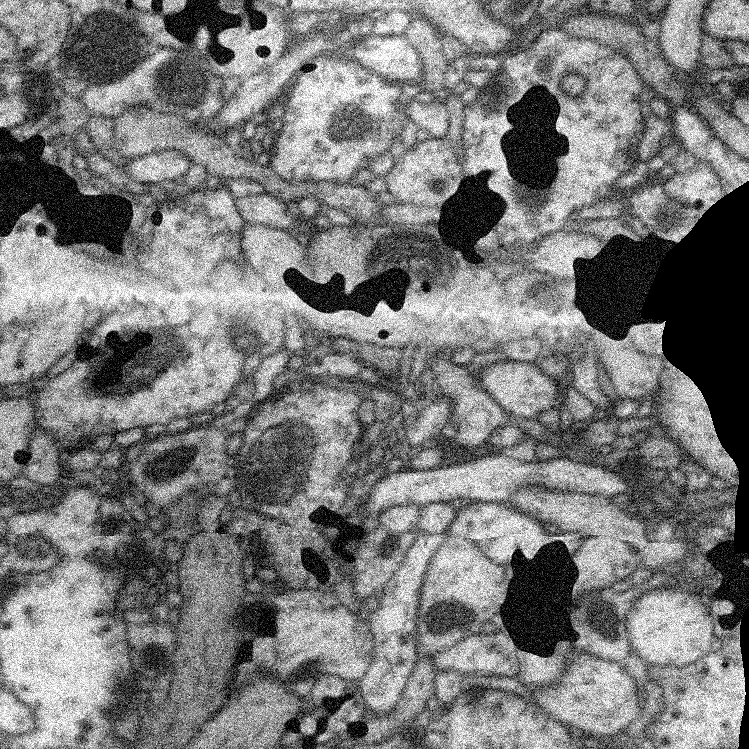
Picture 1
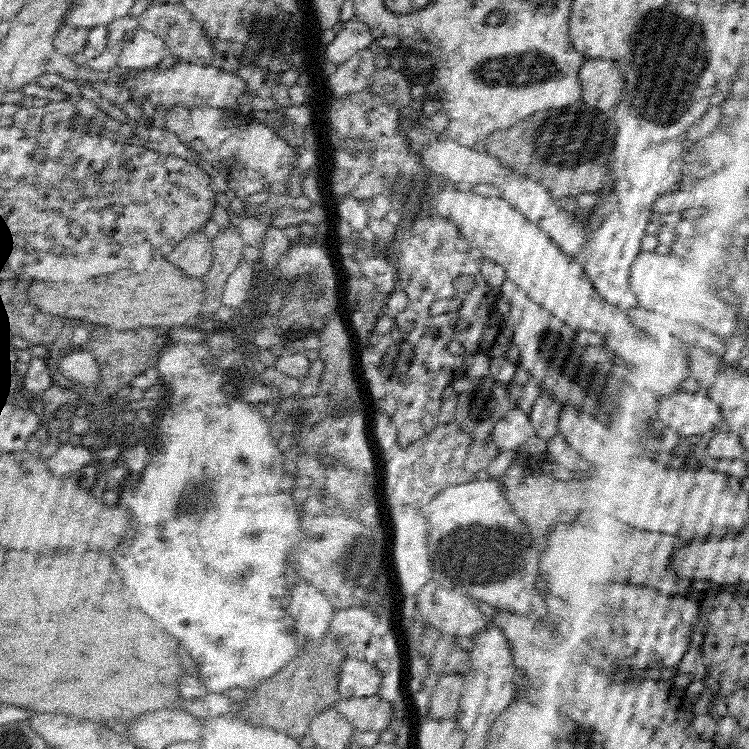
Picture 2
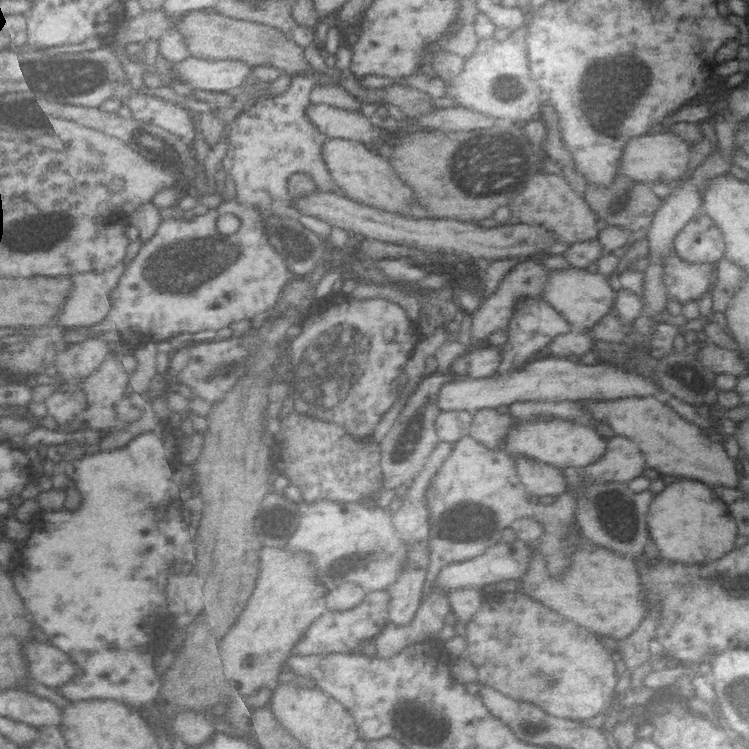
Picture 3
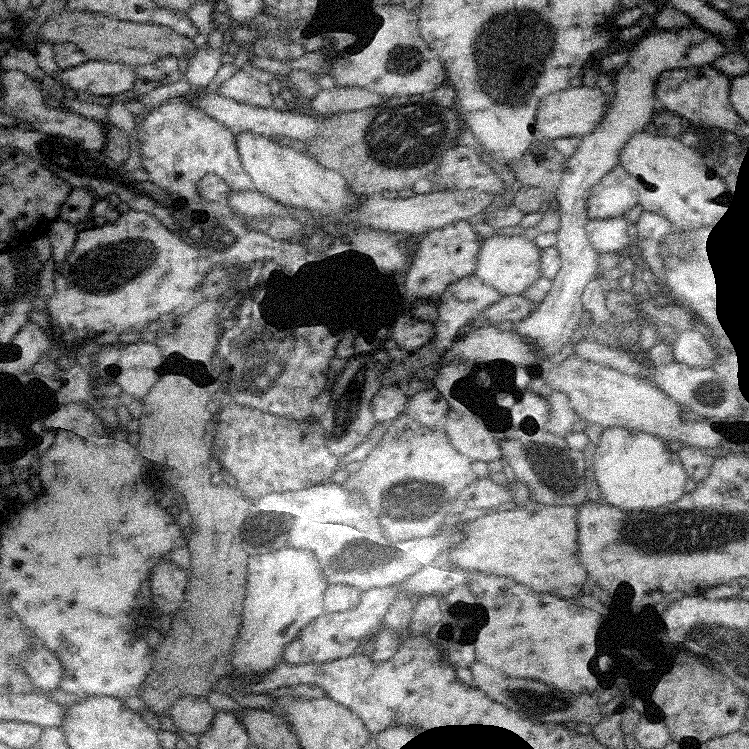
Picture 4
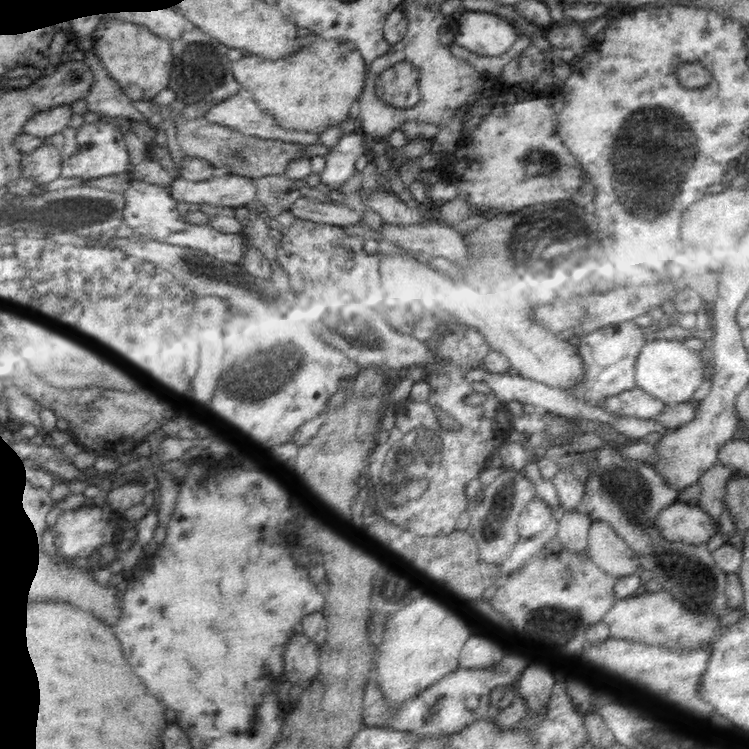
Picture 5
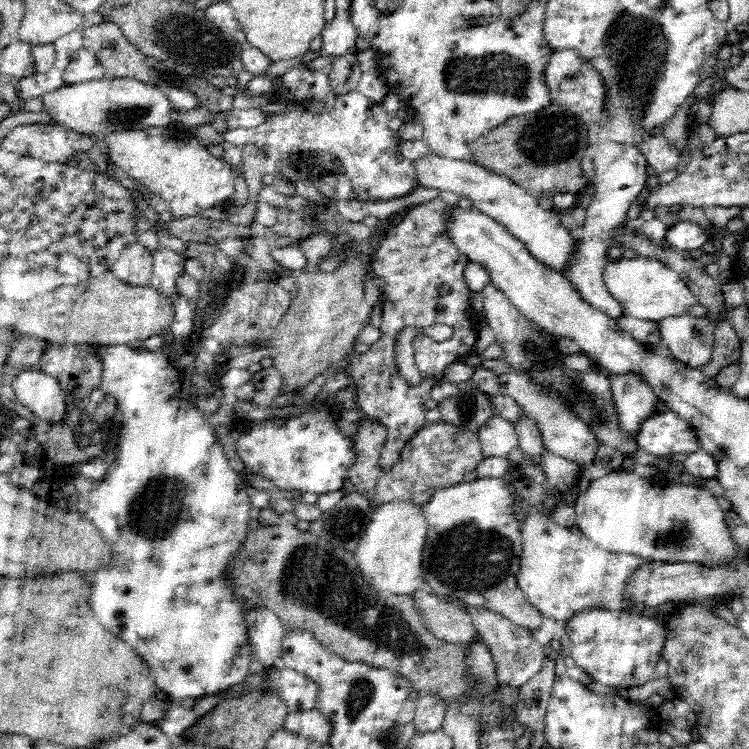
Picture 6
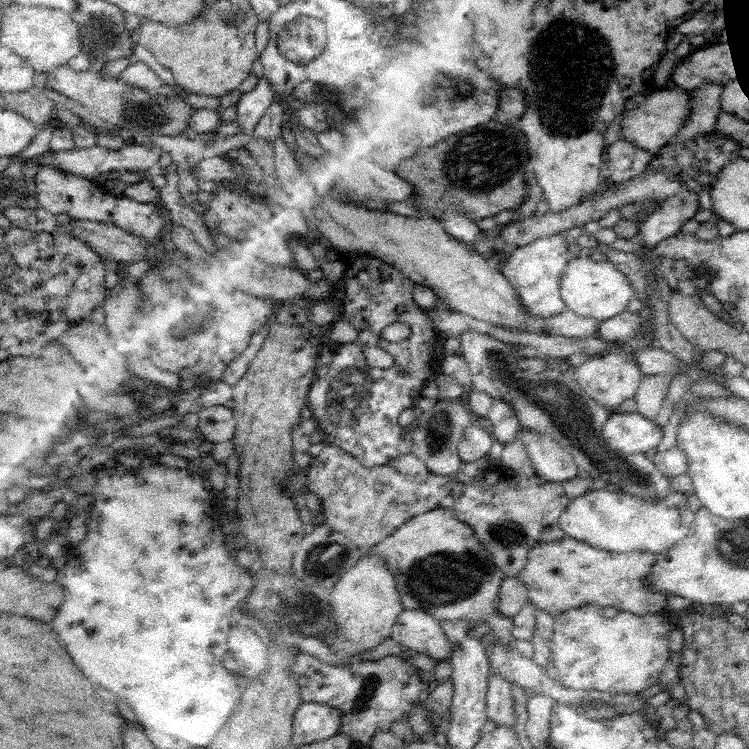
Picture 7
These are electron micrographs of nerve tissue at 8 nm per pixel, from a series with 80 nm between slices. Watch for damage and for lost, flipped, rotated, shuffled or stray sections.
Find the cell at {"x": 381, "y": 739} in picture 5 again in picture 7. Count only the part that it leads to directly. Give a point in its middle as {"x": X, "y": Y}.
{"x": 314, "y": 723}

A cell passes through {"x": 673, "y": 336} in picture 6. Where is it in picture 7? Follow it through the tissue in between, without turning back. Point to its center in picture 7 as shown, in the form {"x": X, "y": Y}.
{"x": 616, "y": 329}

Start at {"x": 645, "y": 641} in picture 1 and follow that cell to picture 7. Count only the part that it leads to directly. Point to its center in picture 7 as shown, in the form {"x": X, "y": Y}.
{"x": 735, "y": 476}

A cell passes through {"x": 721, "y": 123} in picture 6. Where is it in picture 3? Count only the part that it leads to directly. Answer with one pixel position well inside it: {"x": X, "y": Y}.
{"x": 654, "y": 158}

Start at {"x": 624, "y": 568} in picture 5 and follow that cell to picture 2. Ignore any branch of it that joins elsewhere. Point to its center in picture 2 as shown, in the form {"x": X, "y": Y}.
{"x": 586, "y": 435}

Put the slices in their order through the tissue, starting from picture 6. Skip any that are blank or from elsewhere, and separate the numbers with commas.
6, 2, 7, 5, 4, 3, 1

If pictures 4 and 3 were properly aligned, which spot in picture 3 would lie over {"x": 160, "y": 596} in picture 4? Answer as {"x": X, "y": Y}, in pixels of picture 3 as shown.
{"x": 181, "y": 614}

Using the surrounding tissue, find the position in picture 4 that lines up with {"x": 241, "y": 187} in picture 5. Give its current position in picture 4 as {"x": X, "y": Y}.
{"x": 109, "y": 74}

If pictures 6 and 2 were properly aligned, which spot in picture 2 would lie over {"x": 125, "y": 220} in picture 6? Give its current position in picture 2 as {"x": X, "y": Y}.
{"x": 184, "y": 203}

